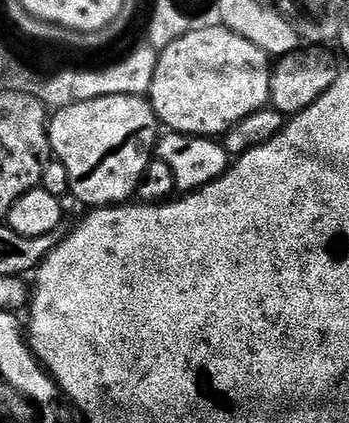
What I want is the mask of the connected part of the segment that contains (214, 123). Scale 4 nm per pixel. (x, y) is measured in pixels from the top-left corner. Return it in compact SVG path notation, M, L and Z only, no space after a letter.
M213 23L209 29L195 27L158 53L150 100L161 122L169 130L216 139L246 119L246 115L265 108L271 102L273 68L268 54L254 47L250 39L234 35L234 31L225 29L219 23Z

